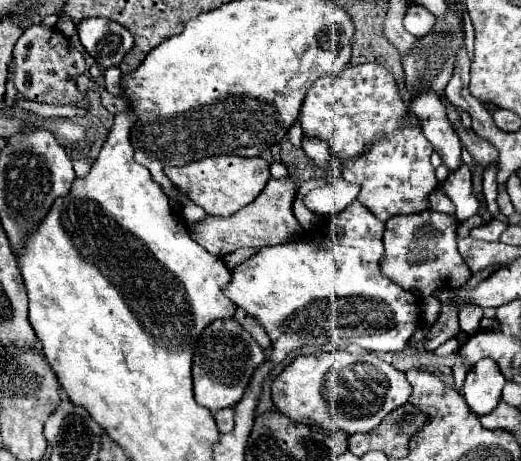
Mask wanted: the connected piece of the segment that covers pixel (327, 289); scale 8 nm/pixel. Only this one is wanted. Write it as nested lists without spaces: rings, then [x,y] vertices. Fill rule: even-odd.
[[[359,201],[351,203],[343,213],[337,215],[335,227],[335,247],[330,249],[330,238],[324,224],[315,225],[318,235],[315,243],[299,240],[285,245],[269,245],[257,251],[243,265],[233,269],[231,283],[223,289],[227,297],[239,307],[243,307],[249,315],[253,315],[267,331],[273,341],[273,351],[267,365],[271,371],[279,365],[287,353],[305,347],[305,345],[361,345],[365,351],[403,351],[417,333],[421,313],[419,313],[419,297],[407,293],[407,289],[399,289],[393,281],[383,277],[379,269],[379,261],[383,259],[383,229],[385,223],[379,221],[367,207]]]

